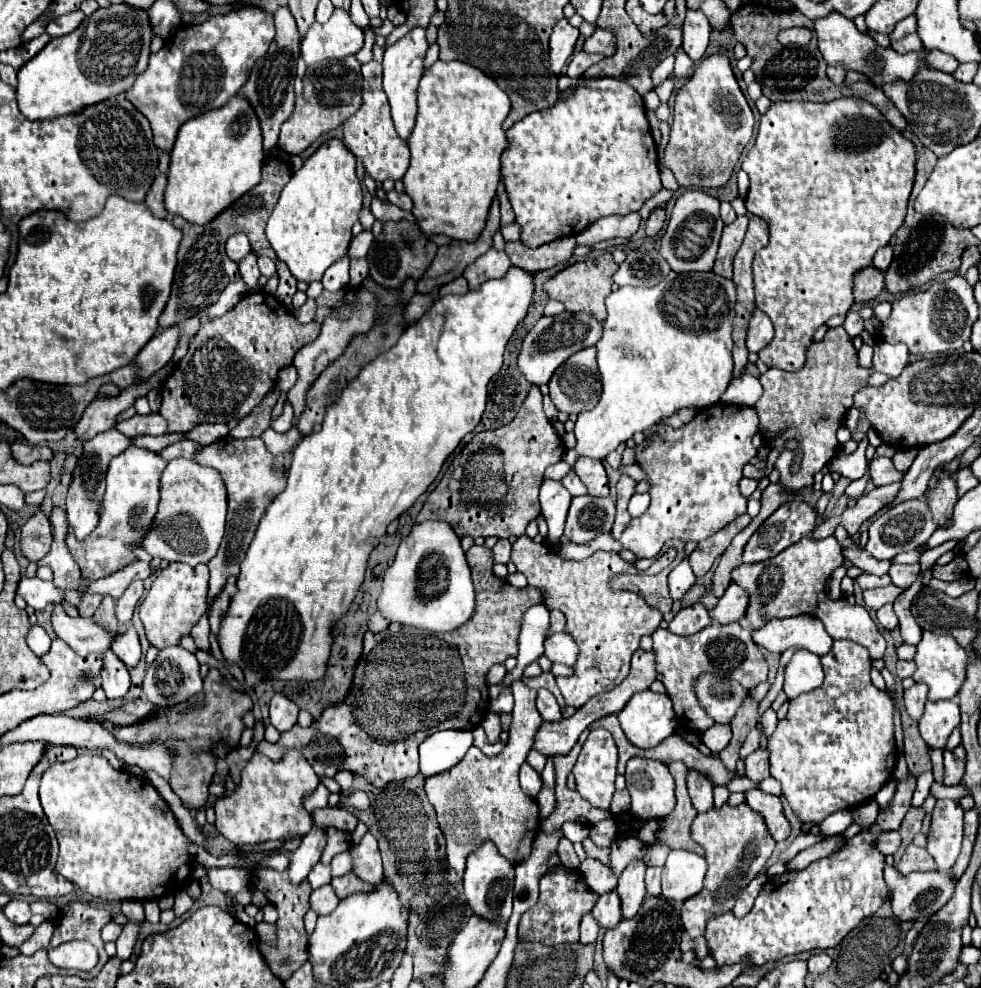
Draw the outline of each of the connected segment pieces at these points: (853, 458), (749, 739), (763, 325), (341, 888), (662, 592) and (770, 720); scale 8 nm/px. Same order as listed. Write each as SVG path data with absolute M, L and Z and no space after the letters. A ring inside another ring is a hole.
M865 435L854 454L850 454L850 456L844 456L844 454L834 456L828 470L838 472L840 476L846 476L850 480L858 480L858 478L866 476L868 474L868 460L866 460L865 452L868 445L868 437Z
M752 728L750 732L748 732L748 736L746 736L746 742L744 742L744 746L740 748L740 756L742 758L746 758L748 754L752 754L756 748L758 748L758 730L756 728Z
M754 310L754 316L750 320L750 332L746 338L746 346L750 352L760 352L770 344L774 338L774 326L770 324L770 318L762 310Z
M346 874L346 876L340 876L340 878L332 878L332 888L336 892L336 896L342 900L354 892L370 892L374 890L376 886L372 884L366 884L364 880L360 880L356 874Z
M676 540L676 542L670 542L670 546L674 546L678 554L676 554L674 562L668 568L664 568L660 574L656 574L656 576L644 576L644 574L618 576L614 580L614 586L616 588L630 588L632 592L640 594L650 606L658 608L662 614L670 612L672 610L672 598L668 592L668 574L684 558L684 542Z
M768 708L764 714L762 714L762 726L764 726L764 732L766 732L766 736L770 736L772 732L774 732L774 728L776 728L776 712L772 710L772 708Z

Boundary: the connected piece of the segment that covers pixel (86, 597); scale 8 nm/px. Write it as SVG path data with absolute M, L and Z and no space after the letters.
M84 592L84 594L82 594L82 600L80 600L80 604L78 604L78 612L80 612L80 616L84 616L84 618L92 616L92 614L94 614L94 610L98 608L100 600L102 600L102 596L100 596L100 594Z

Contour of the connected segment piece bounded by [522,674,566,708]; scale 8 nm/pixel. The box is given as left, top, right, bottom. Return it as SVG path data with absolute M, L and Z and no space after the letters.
M542 674L542 676L538 676L538 678L526 678L526 676L522 676L522 682L524 682L528 688L534 688L534 690L536 690L536 688L548 688L548 690L556 696L560 708L566 706L566 704L564 704L564 698L562 698L562 694L560 694L560 690L558 690L558 686L556 686L554 674Z

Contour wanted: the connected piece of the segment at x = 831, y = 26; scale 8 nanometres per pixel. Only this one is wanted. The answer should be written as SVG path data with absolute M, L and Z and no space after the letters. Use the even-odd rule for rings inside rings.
M830 12L828 16L814 20L814 32L816 32L816 38L818 38L818 50L822 52L824 60L830 66L842 62L848 70L858 70L858 72L868 74L870 80L876 86L888 84L888 82L892 82L896 78L910 80L916 74L916 70L918 70L918 60L920 60L918 54L914 54L914 52L898 54L892 48L880 48L880 46L876 50L876 42L868 34L860 34L856 30L854 22L844 18L838 12Z

